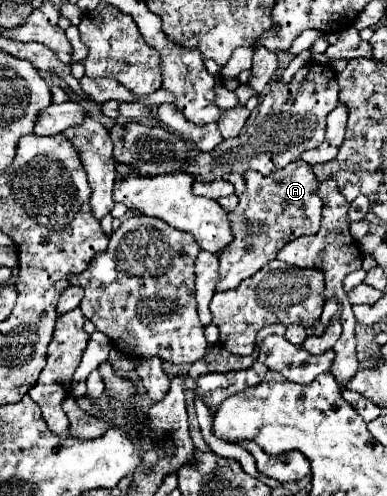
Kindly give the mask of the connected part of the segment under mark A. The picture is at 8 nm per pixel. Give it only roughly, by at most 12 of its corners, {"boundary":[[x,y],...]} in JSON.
{"boundary":[[304,161],[262,177],[228,213],[216,291],[238,287],[292,239],[320,229]]}

